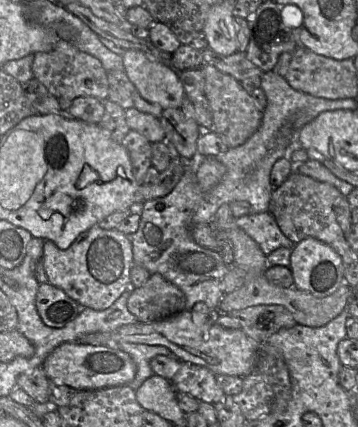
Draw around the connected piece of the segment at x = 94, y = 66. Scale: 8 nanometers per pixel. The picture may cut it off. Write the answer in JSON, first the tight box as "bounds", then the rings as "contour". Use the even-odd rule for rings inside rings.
{"bounds":[32,40,109,111],"contour":[[[59,40],[49,52],[34,54],[32,72],[59,102],[63,111],[67,111],[74,99],[78,97],[95,97],[101,101],[108,100],[109,82],[107,72],[101,62],[94,56],[80,51],[71,42]]]}

